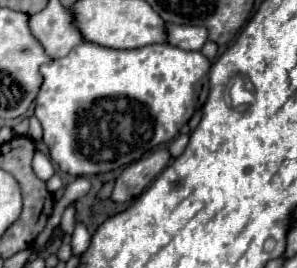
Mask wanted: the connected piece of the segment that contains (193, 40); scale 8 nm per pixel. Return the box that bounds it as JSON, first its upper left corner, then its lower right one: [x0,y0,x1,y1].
[168,23,208,51]

